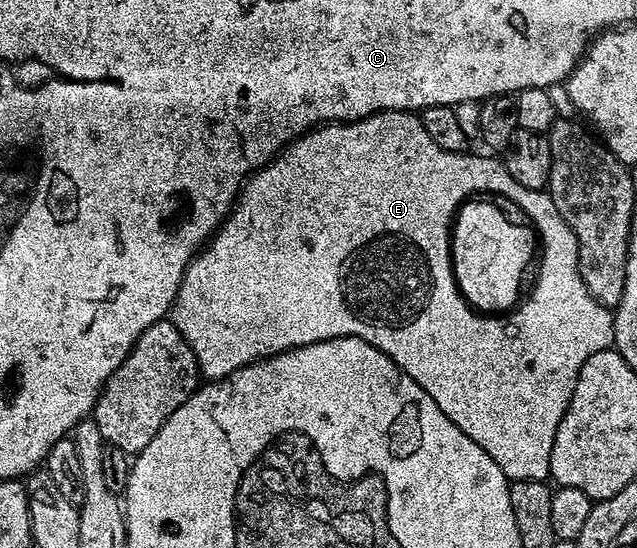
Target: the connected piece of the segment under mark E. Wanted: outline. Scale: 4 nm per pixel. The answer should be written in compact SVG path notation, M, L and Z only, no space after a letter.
M380 111L374 115L367 116L366 119L355 119L352 123L335 123L330 121L322 126L314 127L311 131L306 131L300 139L295 139L286 145L271 162L266 163L258 171L254 171L245 180L241 193L238 195L236 203L233 204L233 210L225 216L224 223L213 232L213 238L204 244L201 250L193 256L193 260L187 265L187 269L183 273L183 281L179 285L179 293L173 302L171 318L173 324L179 329L179 333L183 333L187 345L191 345L191 349L197 358L198 372L209 381L226 379L231 373L256 363L258 359L267 359L271 355L278 355L281 351L290 351L293 347L302 347L303 345L318 343L319 341L327 341L340 335L359 337L363 341L375 345L375 349L387 353L387 357L391 357L391 361L395 361L395 365L399 365L399 369L403 369L407 373L407 377L411 377L419 385L423 385L423 389L427 389L428 395L431 396L431 401L435 401L435 405L439 405L439 409L443 409L443 413L447 413L447 417L451 417L451 421L455 421L455 425L459 425L459 429L463 429L463 433L467 433L467 437L471 437L471 441L475 441L475 445L479 445L479 449L483 449L487 453L487 457L491 457L491 461L495 461L495 465L499 465L499 469L503 469L503 473L510 481L515 479L548 480L550 478L549 470L551 469L551 445L555 445L555 429L559 429L559 421L563 421L563 413L567 413L567 405L575 393L577 374L583 369L587 357L591 357L600 351L610 350L613 347L613 311L603 306L599 301L595 301L595 297L589 295L587 285L583 283L583 277L579 273L577 247L547 247L545 249L545 275L541 275L541 287L537 287L537 295L533 295L533 303L529 303L529 307L525 307L525 311L521 311L521 315L513 315L513 319L473 319L473 315L469 315L469 311L465 311L465 307L461 307L461 299L457 299L457 291L453 291L453 279L449 279L449 259L445 259L445 219L449 219L449 211L453 211L453 203L457 203L457 199L461 199L461 195L465 195L467 191L480 187L505 191L507 195L513 195L513 199L517 199L518 203L521 203L529 211L530 215L533 215L539 227L541 225L569 227L568 225L563 225L563 217L559 217L559 209L555 209L555 201L551 201L551 197L545 191L523 189L523 185L519 185L519 181L515 181L515 177L511 177L511 173L507 173L505 164L500 158L490 157L488 154L485 154L486 156L469 154L439 149L439 145L435 145L435 141L431 141L431 136L428 135L427 129L423 129L420 114L411 111Z

